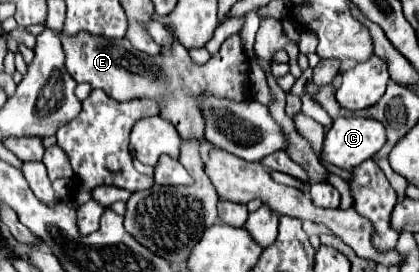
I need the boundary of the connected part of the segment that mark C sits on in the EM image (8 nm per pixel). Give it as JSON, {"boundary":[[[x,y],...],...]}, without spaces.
{"boundary":[[[349,116],[337,118],[325,134],[323,160],[353,170],[361,162],[375,156],[387,142],[385,126],[373,118]]]}

